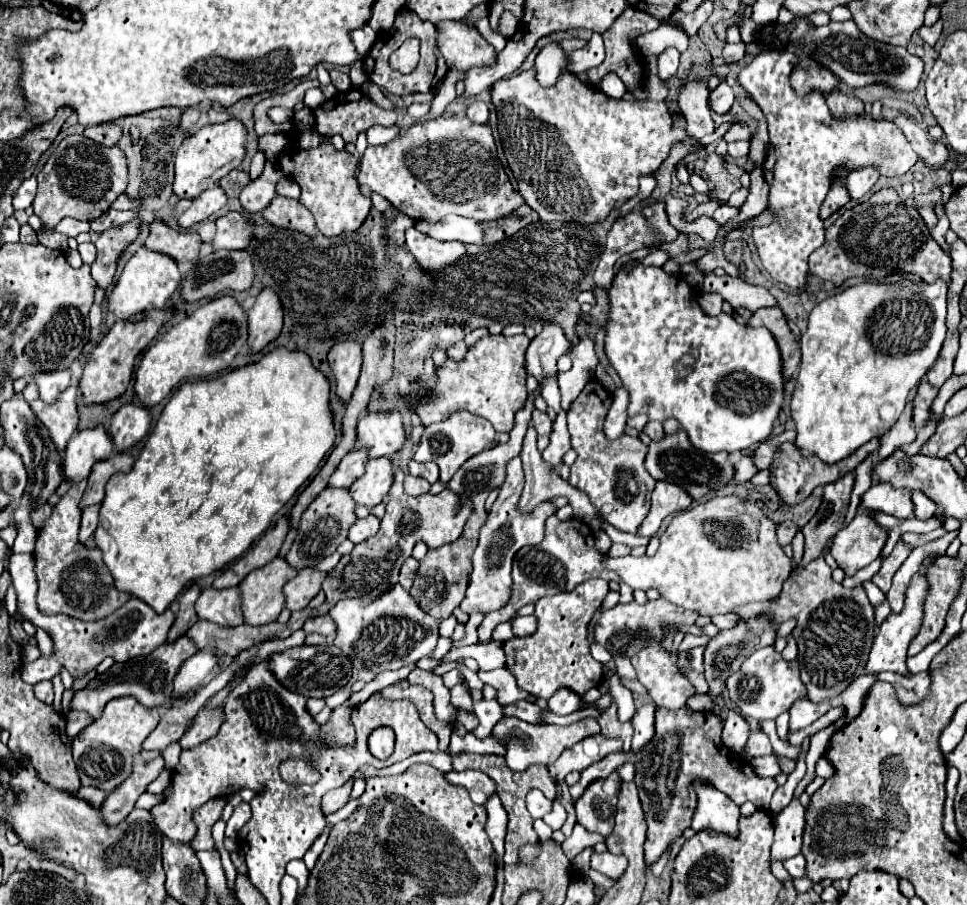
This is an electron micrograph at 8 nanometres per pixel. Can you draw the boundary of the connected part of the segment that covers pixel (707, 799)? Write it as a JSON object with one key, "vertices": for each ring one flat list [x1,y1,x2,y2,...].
{"vertices":[[693,781,693,789,697,793,697,807,691,827,695,831,709,827,719,833,737,835,739,805,733,805,733,799,725,797,719,789,713,789,709,781]]}

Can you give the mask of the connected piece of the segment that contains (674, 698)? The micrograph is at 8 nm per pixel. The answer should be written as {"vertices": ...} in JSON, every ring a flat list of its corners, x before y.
{"vertices":[[651,643,647,649,635,653,631,663,637,671,639,683,647,687,657,707,681,709,687,697,695,693,689,679,677,671,675,661,659,643]]}

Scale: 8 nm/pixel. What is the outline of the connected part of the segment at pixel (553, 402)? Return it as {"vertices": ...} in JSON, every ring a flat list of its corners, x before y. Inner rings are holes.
{"vertices":[[545,379,543,383,543,399,549,405,549,409,553,409,553,413,561,411,561,395,559,395,559,387,557,387,557,379]]}

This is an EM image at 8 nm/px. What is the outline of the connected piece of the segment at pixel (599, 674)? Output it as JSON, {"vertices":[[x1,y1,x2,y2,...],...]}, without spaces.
{"vertices":[[593,579,577,585,571,593,551,595,537,601,539,627,531,637,513,637,503,643,507,655,507,669,515,675,517,687,539,697,549,699,555,689,569,687,579,695,585,695,591,687,599,687,603,681,603,663,595,661,589,653,587,625,595,609,609,593,609,583]]}

